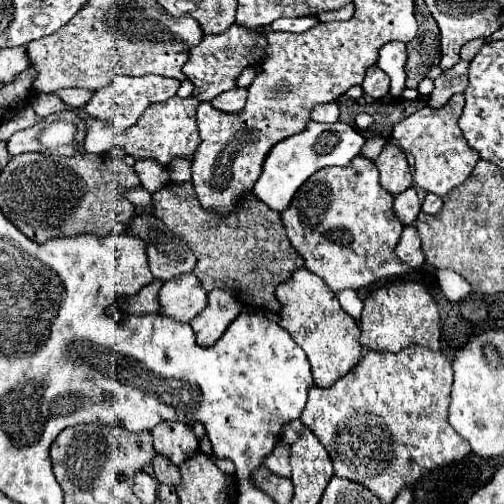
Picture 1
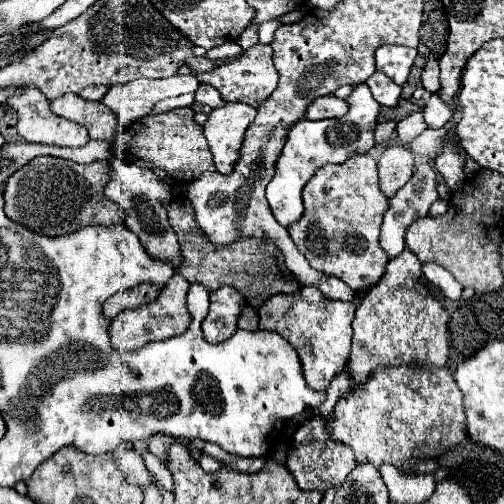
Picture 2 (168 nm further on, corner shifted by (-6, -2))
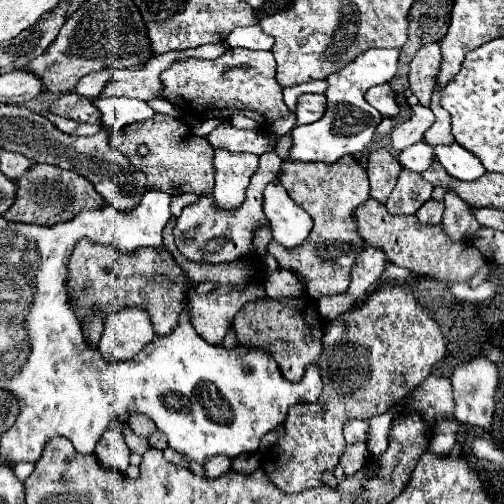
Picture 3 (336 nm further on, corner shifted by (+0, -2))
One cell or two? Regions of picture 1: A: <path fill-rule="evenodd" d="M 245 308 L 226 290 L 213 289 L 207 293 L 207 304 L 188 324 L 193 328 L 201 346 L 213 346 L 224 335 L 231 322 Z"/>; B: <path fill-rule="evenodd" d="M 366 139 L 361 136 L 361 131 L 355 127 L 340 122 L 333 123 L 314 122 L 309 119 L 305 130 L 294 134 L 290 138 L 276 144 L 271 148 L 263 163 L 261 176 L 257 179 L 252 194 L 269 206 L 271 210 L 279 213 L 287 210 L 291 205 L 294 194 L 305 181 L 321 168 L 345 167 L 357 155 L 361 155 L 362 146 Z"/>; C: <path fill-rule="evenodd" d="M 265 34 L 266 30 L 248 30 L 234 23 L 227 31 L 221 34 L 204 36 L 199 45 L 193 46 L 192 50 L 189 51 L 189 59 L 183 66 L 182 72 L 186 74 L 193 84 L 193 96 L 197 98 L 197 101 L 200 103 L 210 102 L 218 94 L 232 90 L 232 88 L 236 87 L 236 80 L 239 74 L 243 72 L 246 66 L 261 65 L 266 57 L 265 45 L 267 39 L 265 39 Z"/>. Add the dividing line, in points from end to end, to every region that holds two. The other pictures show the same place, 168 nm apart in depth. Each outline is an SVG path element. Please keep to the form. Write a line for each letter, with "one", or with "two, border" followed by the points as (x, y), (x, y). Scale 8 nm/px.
A: one
B: one
C: one

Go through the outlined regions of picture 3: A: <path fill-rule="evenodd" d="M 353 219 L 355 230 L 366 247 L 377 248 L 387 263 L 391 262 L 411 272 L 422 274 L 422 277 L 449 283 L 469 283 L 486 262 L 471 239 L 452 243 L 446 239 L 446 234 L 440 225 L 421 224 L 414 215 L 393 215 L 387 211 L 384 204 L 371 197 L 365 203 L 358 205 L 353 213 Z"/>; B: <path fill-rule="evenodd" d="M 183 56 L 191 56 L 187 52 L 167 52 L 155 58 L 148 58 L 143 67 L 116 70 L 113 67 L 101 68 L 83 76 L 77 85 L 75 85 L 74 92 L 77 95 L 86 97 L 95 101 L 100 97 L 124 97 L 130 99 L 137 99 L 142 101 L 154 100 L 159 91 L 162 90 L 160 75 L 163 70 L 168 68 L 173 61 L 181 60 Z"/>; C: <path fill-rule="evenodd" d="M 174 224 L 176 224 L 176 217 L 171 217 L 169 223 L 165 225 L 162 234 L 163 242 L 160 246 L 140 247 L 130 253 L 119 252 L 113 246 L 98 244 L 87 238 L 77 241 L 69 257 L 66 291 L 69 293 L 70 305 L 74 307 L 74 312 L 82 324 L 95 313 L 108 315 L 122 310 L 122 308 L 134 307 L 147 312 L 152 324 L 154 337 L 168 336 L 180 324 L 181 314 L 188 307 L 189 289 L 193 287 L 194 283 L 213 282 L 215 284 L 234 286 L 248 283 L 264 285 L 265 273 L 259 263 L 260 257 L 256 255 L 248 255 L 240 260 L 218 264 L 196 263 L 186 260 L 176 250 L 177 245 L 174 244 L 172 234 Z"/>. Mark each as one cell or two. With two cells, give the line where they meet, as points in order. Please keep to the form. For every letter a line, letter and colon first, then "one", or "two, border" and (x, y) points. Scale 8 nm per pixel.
A: one
B: two, border (116, 71), (112, 74), (111, 79), (102, 90), (100, 96)
C: two, border (162, 243), (178, 263), (193, 283)

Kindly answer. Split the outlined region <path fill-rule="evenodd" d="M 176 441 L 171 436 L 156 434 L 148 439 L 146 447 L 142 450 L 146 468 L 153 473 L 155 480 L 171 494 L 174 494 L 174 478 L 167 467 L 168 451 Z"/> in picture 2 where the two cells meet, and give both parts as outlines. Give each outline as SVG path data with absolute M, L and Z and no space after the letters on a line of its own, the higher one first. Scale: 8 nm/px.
M156 434L152 438L148 439L146 448L151 451L152 455L159 459L163 465L168 465L168 451L170 451L171 445L176 442L171 436L164 434Z
M148 448L142 450L143 460L146 464L146 468L153 473L155 480L163 487L167 492L174 494L174 478L166 465L160 463L159 459L156 459L152 455Z

